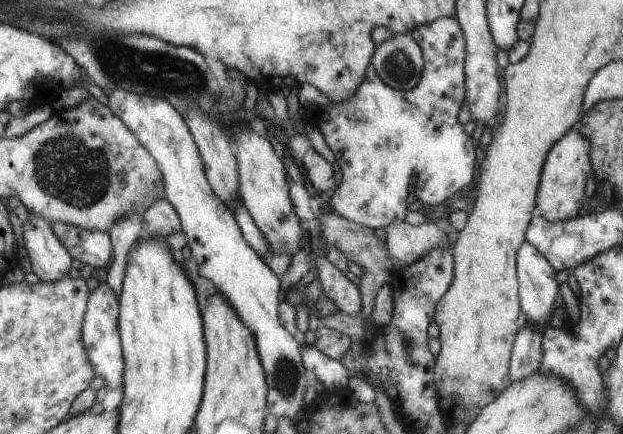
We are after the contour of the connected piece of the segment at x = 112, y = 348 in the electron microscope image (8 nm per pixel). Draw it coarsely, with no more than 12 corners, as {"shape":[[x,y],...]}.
{"shape":[[107,280],[90,297],[84,340],[108,390],[123,386],[120,301]]}

